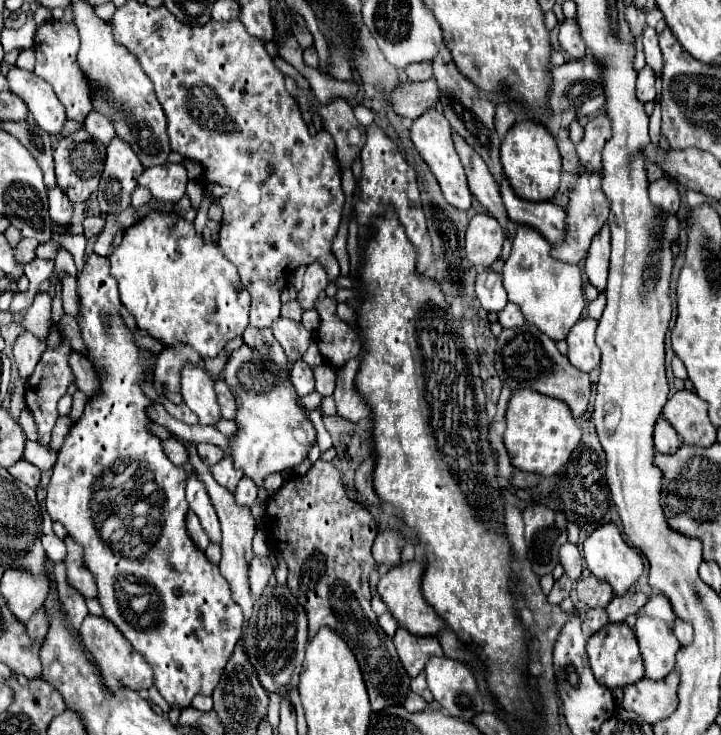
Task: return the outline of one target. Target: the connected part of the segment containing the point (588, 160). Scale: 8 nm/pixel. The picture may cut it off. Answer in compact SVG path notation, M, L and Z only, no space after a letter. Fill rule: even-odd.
M598 115L590 119L590 123L584 127L584 139L576 145L582 171L596 173L602 169L600 151L610 137L612 137L612 131L610 131L610 121L606 115Z

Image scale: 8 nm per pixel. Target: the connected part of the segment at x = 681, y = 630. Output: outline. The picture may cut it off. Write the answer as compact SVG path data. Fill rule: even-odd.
M678 619L676 625L674 625L674 633L676 633L676 637L678 637L678 641L680 641L682 647L692 643L692 625L688 625L686 621Z

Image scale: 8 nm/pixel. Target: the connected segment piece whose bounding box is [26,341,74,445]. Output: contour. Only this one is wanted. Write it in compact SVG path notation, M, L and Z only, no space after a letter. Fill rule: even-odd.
M62 341L60 349L56 351L46 351L40 359L40 363L36 365L34 373L28 379L26 385L26 405L32 411L36 423L38 423L38 433L40 433L40 443L48 445L50 443L50 431L58 419L58 411L56 411L56 403L58 399L66 393L68 385L74 381L72 371L68 367L68 353L70 353L70 345L66 341Z

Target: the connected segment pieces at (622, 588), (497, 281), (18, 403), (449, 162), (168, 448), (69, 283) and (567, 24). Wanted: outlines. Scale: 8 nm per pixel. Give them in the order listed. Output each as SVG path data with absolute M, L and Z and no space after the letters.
M614 523L602 525L602 527L598 527L596 531L592 531L592 533L588 535L588 539L584 541L584 549L582 549L582 551L584 551L584 559L586 559L586 565L588 565L590 573L592 573L594 577L598 577L598 579L610 583L614 595L618 595L618 597L622 597L622 595L638 581L638 577L642 575L642 569L644 569L642 557L638 555L636 549L632 549L632 547L624 541L620 529L618 529Z
M486 269L486 271L478 273L476 295L478 295L478 301L480 301L482 309L488 311L488 313L490 311L500 313L508 303L508 295L502 287L502 275L492 271L492 269Z
M16 379L16 387L12 391L12 407L10 407L10 415L14 421L18 421L22 409L24 409L24 383Z
M428 109L424 115L420 115L412 123L410 137L412 137L414 145L416 145L416 149L420 151L420 155L424 157L424 161L428 163L428 167L432 169L432 173L436 175L446 201L452 207L456 207L456 209L468 211L470 205L472 205L472 193L468 189L468 183L466 183L466 175L464 175L464 169L462 169L460 157L458 157L458 153L454 149L454 143L452 143L452 127L448 125L448 119L444 117L444 113L438 111L438 109Z
M168 439L164 441L164 453L168 453L168 459L174 463L174 465L186 465L188 463L188 449L182 441L178 439Z
M64 275L64 279L62 279L62 307L64 307L64 313L76 317L78 295L76 295L76 277L72 277L72 275Z
M564 19L560 23L558 41L562 47L562 53L566 53L568 59L582 59L586 55L586 47L578 35L578 23L576 19Z

